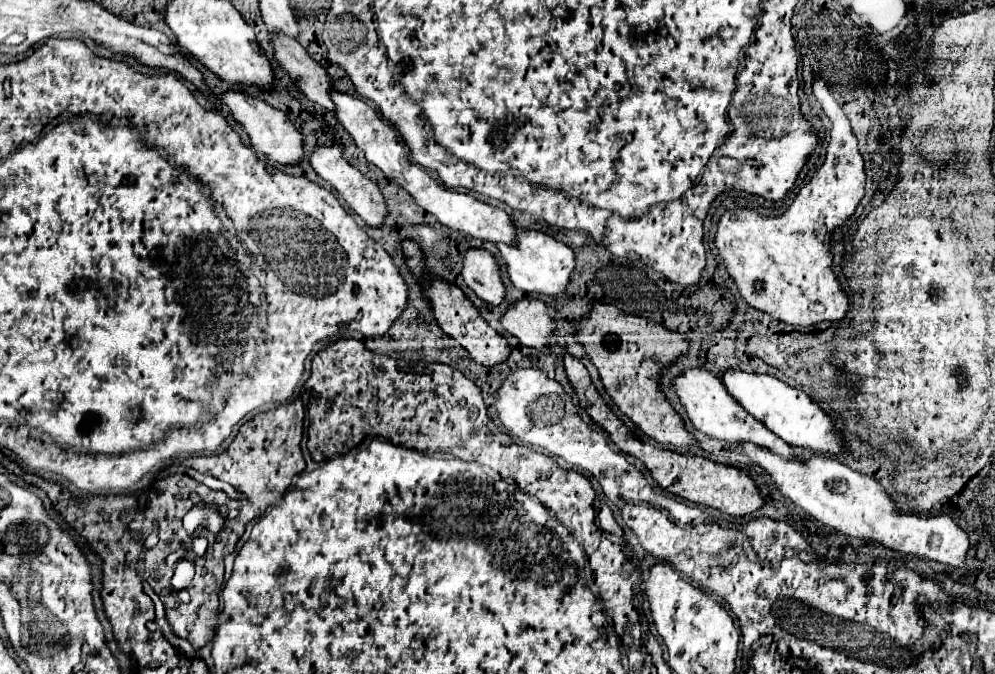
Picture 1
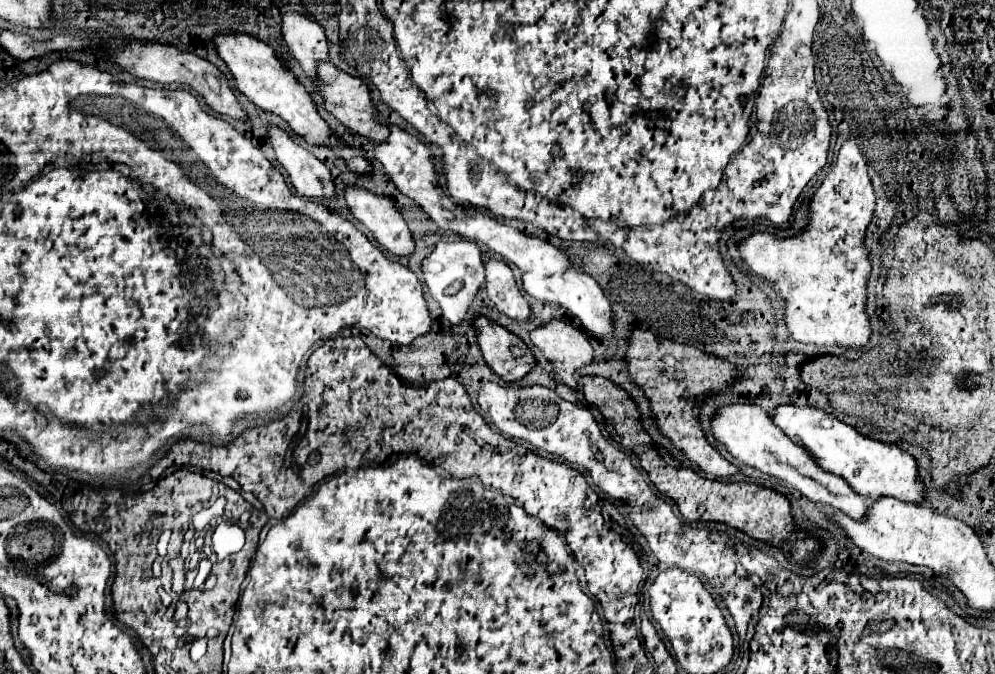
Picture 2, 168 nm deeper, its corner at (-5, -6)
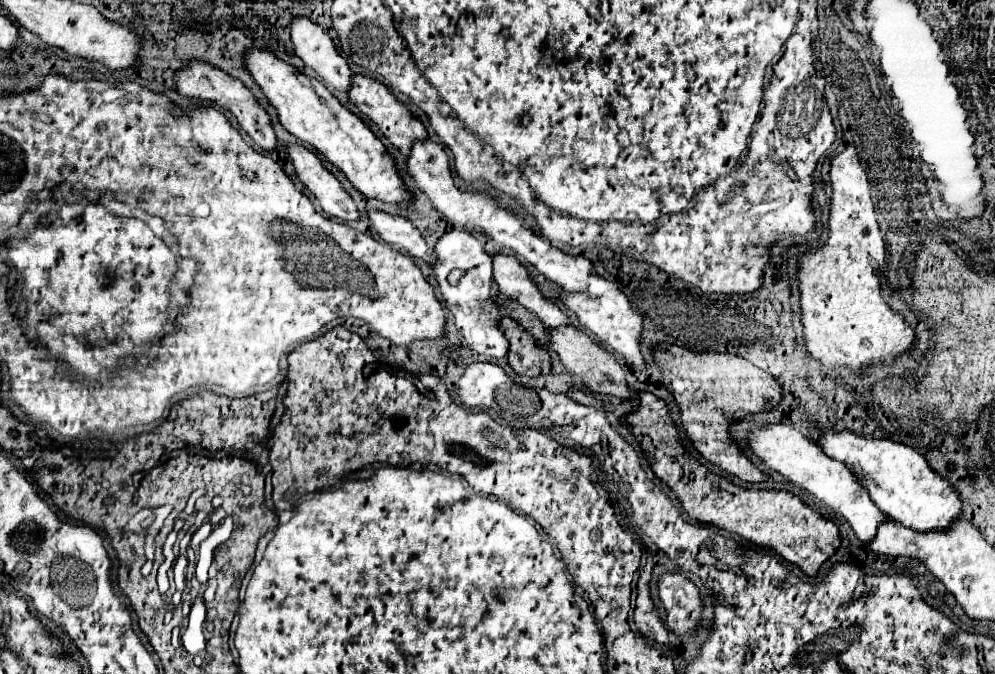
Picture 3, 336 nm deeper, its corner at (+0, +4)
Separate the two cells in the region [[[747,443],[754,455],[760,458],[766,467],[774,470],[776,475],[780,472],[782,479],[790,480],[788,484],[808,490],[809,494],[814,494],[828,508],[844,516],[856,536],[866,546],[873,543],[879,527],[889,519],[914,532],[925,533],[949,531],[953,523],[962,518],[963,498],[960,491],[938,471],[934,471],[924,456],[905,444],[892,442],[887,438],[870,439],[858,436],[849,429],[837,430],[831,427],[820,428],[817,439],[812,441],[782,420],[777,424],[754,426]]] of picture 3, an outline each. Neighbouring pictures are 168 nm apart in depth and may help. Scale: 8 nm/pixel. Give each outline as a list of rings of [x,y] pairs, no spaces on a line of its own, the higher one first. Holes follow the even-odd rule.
[[[784,421],[754,426],[747,443],[754,455],[760,458],[766,467],[774,470],[776,475],[780,472],[782,479],[790,480],[788,484],[808,490],[809,494],[814,494],[828,508],[844,516],[864,545],[873,543],[881,524],[889,520],[886,513],[882,513],[874,504],[868,489],[854,476],[849,466],[839,460],[833,460],[823,452],[819,444],[807,438],[801,431],[792,428],[791,425],[785,424]]]
[[[820,428],[815,443],[833,460],[849,466],[854,476],[868,489],[877,508],[902,527],[914,532],[945,532],[961,519],[963,498],[948,479],[934,471],[926,458],[914,448],[887,438],[870,439],[849,429]]]

